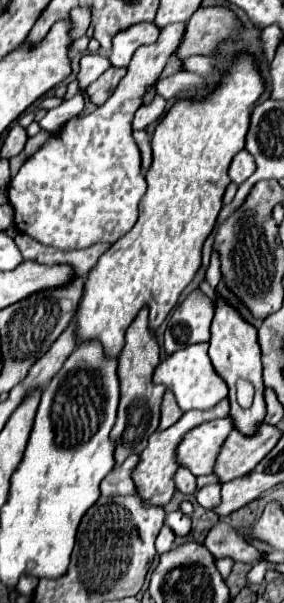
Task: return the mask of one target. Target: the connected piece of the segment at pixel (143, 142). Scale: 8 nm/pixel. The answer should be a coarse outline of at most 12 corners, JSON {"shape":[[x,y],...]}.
{"shape":[[133,130],[133,138],[141,150],[141,170],[151,166],[151,144],[145,130]]}

